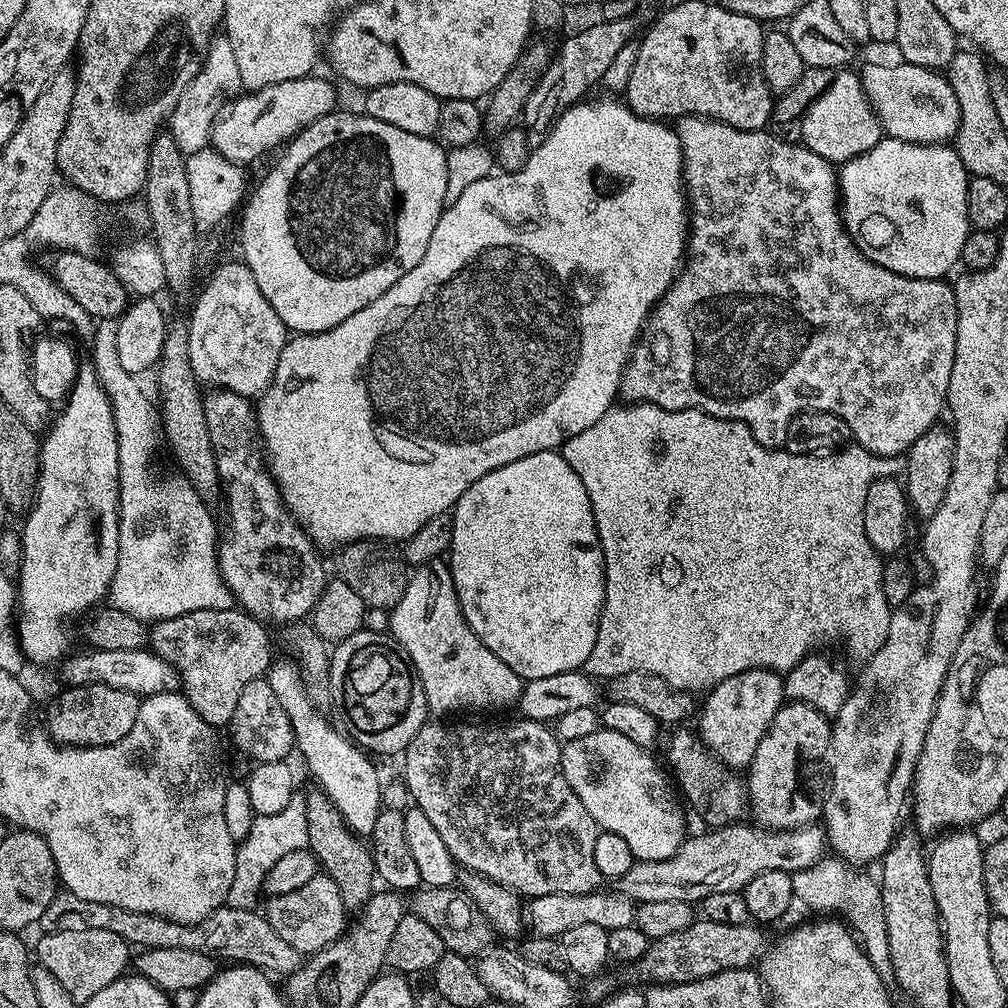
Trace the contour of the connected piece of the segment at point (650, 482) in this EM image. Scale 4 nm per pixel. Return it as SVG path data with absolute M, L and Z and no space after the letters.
M624 402L609 408L606 414L602 414L602 418L598 418L598 422L594 422L594 426L582 430L582 434L574 434L574 438L562 446L562 455L588 495L596 534L604 555L604 609L600 612L594 648L590 650L590 658L586 658L583 666L583 671L589 676L608 682L622 674L649 672L675 688L708 690L726 678L751 668L770 668L773 672L787 673L788 669L796 665L796 652L806 646L810 632L816 632L816 620L812 616L796 616L794 606L816 606L818 614L818 610L826 606L826 596L834 590L836 582L844 574L850 574L852 568L860 562L858 556L868 556L868 640L860 640L862 644L858 646L846 646L846 652L852 658L867 658L880 649L882 642L886 642L893 609L888 606L886 595L883 594L885 561L870 546L870 538L866 538L866 530L862 526L866 490L870 490L872 483L878 479L878 472L872 465L874 457L865 448L845 446L831 454L797 456L787 450L764 448L756 442L747 426L737 420L723 420L699 412L697 408L666 410L653 404Z

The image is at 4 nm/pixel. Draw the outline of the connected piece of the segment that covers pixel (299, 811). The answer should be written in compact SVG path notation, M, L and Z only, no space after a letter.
M294 798L284 810L278 814L265 816L253 815L252 825L239 841L236 850L236 865L234 866L234 880L228 891L228 900L244 902L248 896L248 887L251 884L259 885L263 881L266 870L278 862L278 858L286 854L294 854L296 850L308 848L308 805L303 799Z

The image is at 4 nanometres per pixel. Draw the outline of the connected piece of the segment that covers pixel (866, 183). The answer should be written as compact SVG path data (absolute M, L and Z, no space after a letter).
M881 138L870 150L861 153L849 160L843 161L838 168L838 208L842 213L844 231L848 233L856 249L863 254L867 260L873 260L878 266L882 266L891 272L897 272L910 278L926 278L927 280L939 280L947 277L952 267L961 263L963 244L970 231L968 223L968 211L966 210L965 194L970 173L965 168L955 147L939 144L912 144L909 141L898 141L889 138Z

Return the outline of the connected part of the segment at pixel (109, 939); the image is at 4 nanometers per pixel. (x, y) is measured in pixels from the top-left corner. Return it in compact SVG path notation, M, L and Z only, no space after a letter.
M67 928L61 932L44 932L41 937L41 940L36 944L36 954L34 950L35 959L36 956L38 959L40 959L37 960L39 967L50 970L50 974L54 974L54 978L58 980L59 985L62 986L62 990L66 990L66 994L70 994L70 998L74 998L74 1002L77 1004L77 1006L83 1006L90 998L94 998L94 994L98 994L98 990L102 990L106 986L110 986L110 982L121 979L121 976L125 973L123 972L124 967L127 966L128 968L130 964L130 954L128 956L128 952L130 952L130 946L125 940L118 938L118 934L110 934L110 930L90 930L89 928L86 930L70 930Z

